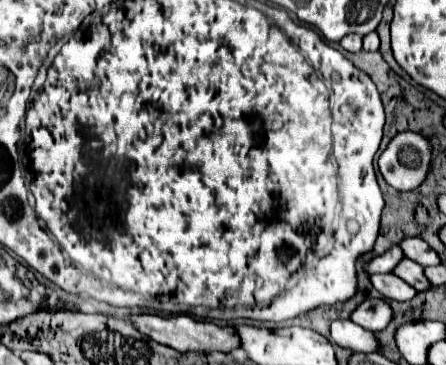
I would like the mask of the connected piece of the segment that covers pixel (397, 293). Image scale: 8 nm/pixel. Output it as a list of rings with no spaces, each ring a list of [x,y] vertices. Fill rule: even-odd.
[[[388,273],[388,275],[370,275],[372,287],[386,299],[396,299],[396,301],[408,301],[412,299],[418,291],[410,287],[406,281],[400,277]]]

